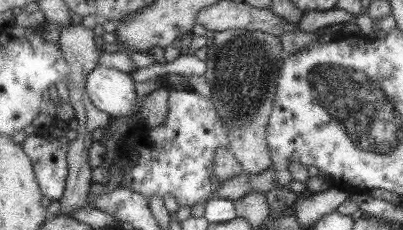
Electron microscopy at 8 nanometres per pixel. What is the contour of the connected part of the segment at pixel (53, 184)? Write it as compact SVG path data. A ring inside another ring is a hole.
M46 127L26 136L21 145L34 169L43 198L47 203L58 202L64 194L68 175L68 139L55 138Z

